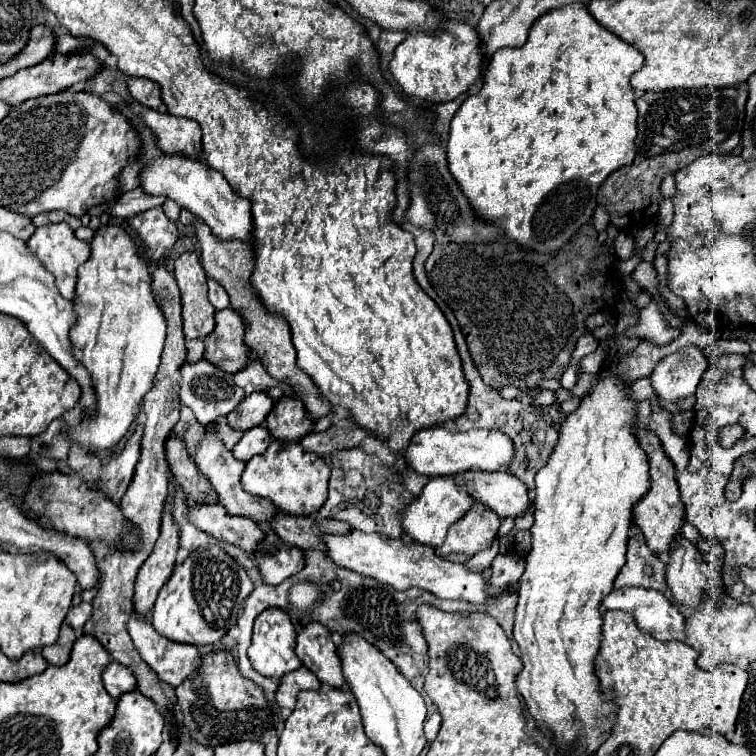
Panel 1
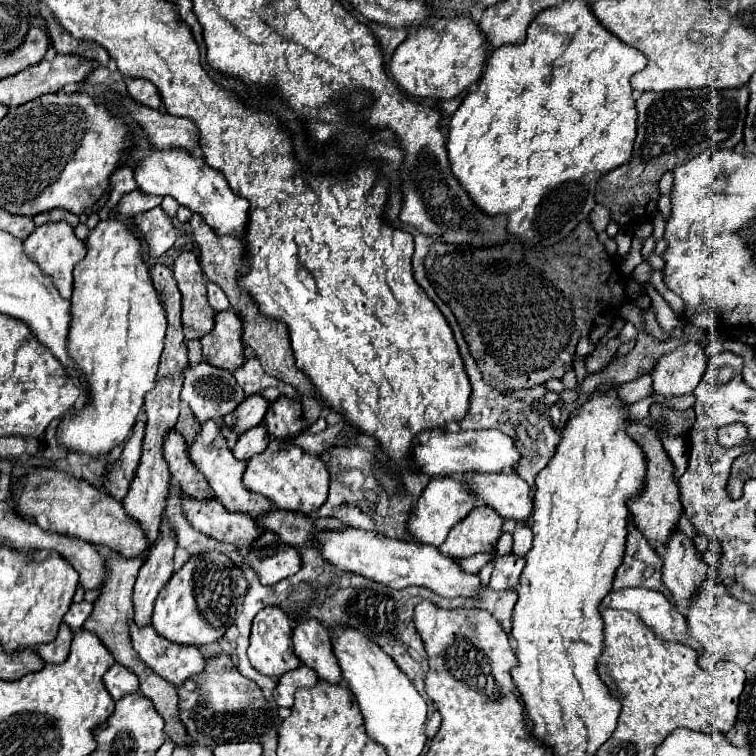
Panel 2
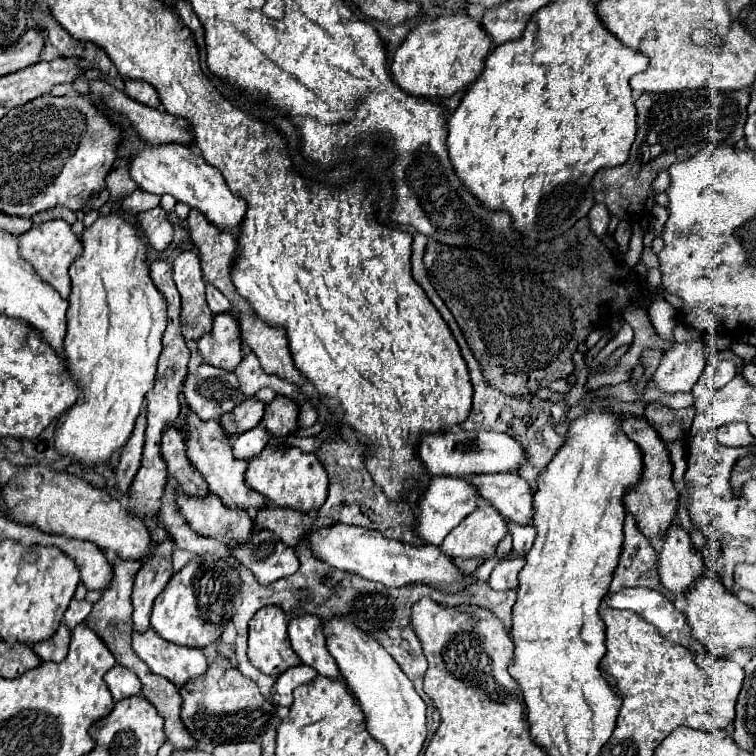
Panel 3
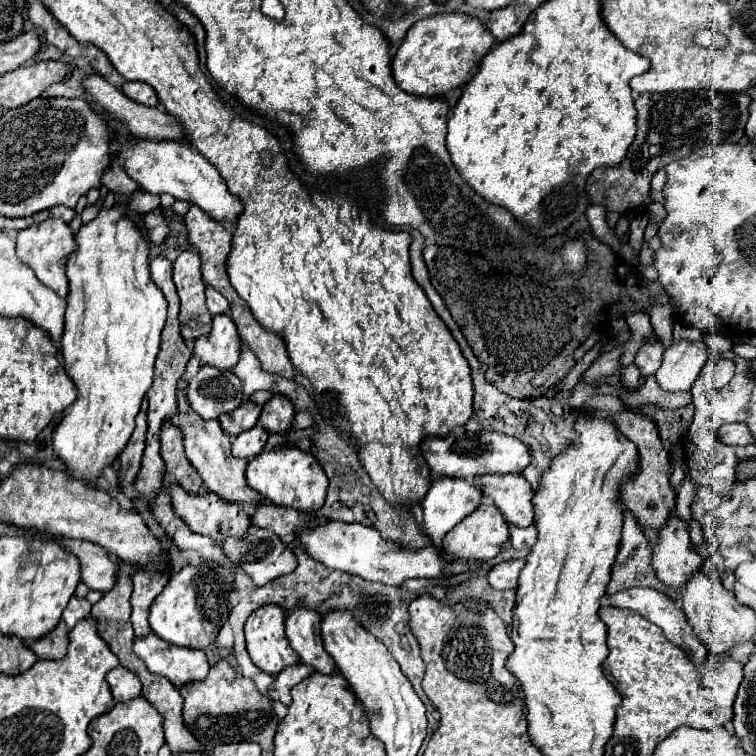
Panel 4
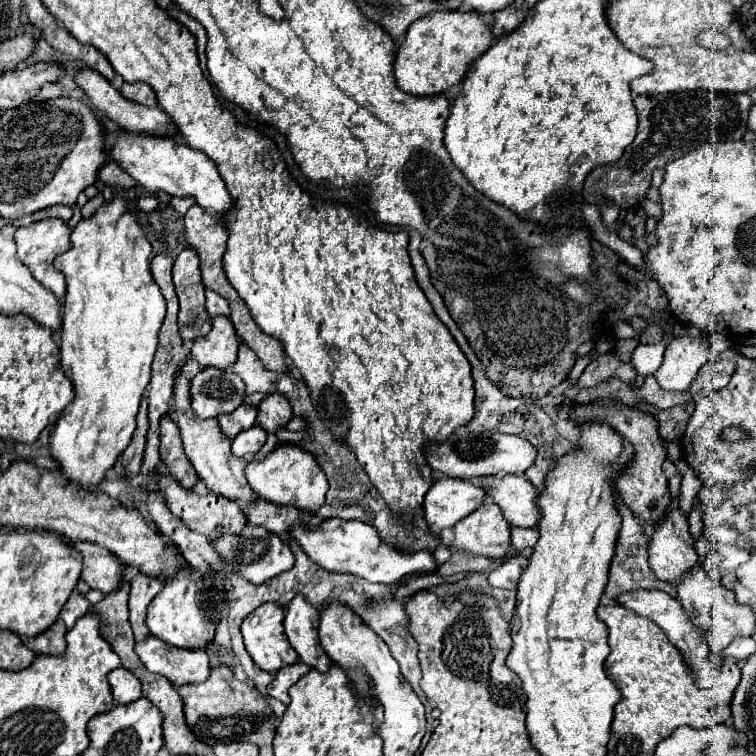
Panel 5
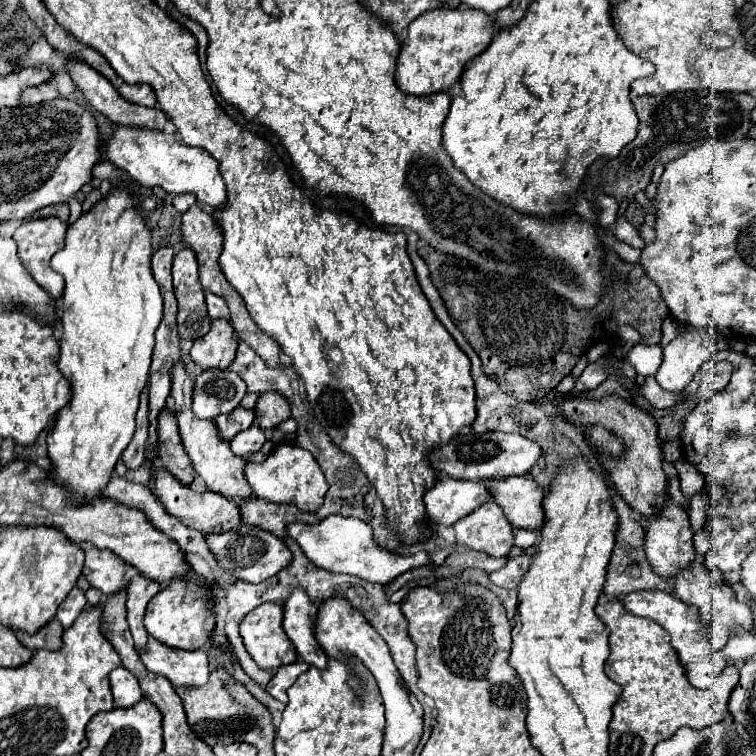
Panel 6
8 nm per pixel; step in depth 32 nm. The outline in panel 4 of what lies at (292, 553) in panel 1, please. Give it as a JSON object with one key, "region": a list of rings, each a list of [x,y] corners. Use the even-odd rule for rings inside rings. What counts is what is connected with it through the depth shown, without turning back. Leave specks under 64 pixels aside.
{"region":[[[250,526],[246,536],[242,538],[224,538],[220,542],[220,548],[224,550],[224,554],[228,556],[228,560],[236,566],[236,568],[242,568],[254,584],[268,584],[270,580],[274,580],[276,576],[282,576],[282,574],[288,574],[296,568],[296,558],[292,554],[292,550],[274,534],[274,532],[268,532],[266,528],[258,528],[258,526]]]}

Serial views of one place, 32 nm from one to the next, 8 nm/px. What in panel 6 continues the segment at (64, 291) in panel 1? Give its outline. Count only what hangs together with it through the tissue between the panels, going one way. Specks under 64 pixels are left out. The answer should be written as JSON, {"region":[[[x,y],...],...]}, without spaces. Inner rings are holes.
{"region":[[[38,218],[38,220],[28,220],[24,224],[20,224],[14,232],[14,240],[18,244],[18,256],[24,264],[24,268],[32,274],[32,278],[52,296],[52,298],[60,298],[62,290],[64,290],[64,278],[62,274],[54,272],[50,268],[50,258],[52,254],[60,248],[60,244],[64,244],[64,234],[66,234],[66,224],[60,222],[60,218]]]}

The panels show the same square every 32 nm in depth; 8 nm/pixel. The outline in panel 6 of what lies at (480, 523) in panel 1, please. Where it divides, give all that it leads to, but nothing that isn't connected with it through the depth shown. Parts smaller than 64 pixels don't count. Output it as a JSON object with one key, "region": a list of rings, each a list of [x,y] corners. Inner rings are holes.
{"region":[[[486,502],[454,524],[456,540],[470,550],[508,556],[514,546],[514,526],[496,502]]]}

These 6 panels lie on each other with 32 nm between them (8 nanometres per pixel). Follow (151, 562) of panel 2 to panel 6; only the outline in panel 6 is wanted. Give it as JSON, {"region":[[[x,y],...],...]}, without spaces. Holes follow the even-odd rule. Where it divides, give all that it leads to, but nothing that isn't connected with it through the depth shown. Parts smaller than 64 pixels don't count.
{"region":[[[134,576],[126,588],[126,620],[134,638],[136,648],[146,648],[148,642],[148,632],[142,624],[144,612],[146,612],[146,604],[158,594],[162,586],[158,586],[154,580],[148,580],[144,576]]]}

